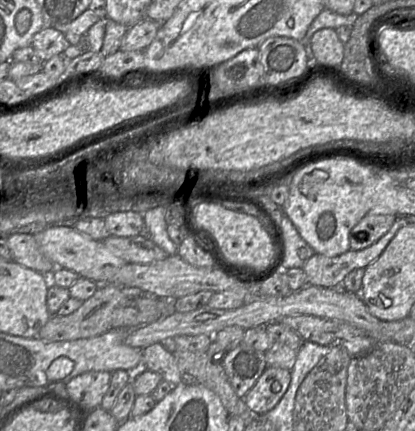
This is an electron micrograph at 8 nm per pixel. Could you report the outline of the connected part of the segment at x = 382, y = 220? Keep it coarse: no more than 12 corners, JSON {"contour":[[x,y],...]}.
{"contour":[[367,214],[350,231],[351,250],[367,248],[393,225],[394,214]]}

